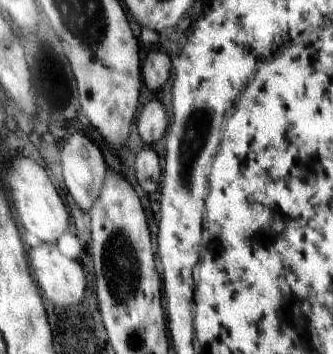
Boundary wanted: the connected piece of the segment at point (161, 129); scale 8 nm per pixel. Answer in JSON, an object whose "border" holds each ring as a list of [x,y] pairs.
{"border":[[[159,100],[147,102],[136,117],[139,134],[145,144],[161,140],[166,135],[165,130],[169,124],[165,106]]]}

